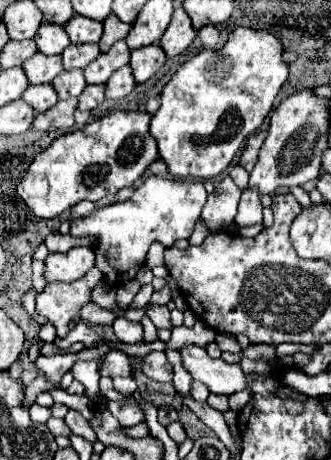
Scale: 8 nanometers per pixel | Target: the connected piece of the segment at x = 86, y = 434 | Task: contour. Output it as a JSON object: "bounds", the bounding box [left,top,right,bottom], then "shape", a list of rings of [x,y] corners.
{"bounds":[65,408,97,442],"shape":[[[71,408],[71,410],[67,412],[67,416],[65,416],[65,422],[67,422],[67,426],[73,430],[73,434],[79,434],[79,436],[91,440],[91,442],[97,440],[93,428],[91,428],[89,422],[79,414],[79,410],[73,410],[73,408]]]}

